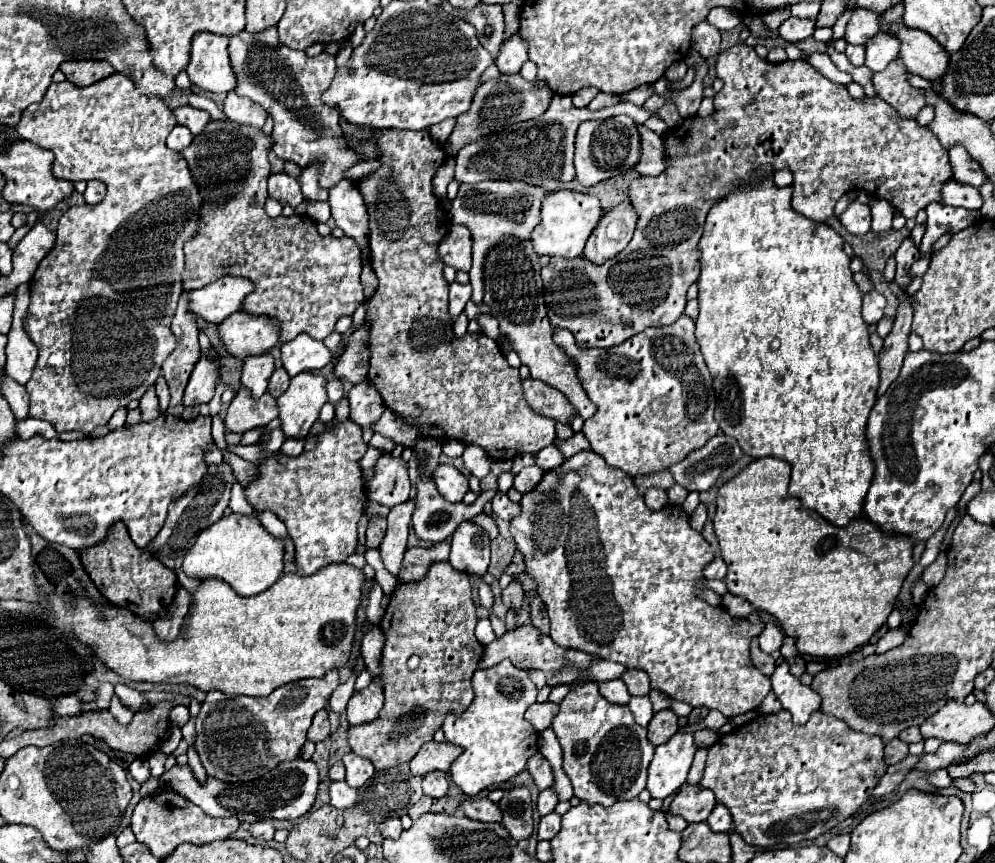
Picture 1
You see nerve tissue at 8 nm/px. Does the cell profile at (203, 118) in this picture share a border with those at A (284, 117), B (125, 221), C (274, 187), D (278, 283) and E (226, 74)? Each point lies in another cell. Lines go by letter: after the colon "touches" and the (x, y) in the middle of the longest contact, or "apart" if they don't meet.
A: apart
B: touches (174, 118)
C: apart
D: touches (203, 130)
E: apart

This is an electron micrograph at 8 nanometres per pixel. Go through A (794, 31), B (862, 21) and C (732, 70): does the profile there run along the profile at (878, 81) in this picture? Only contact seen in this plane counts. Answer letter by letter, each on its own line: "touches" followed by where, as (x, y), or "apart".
A: apart
B: apart
C: touches (894, 108)

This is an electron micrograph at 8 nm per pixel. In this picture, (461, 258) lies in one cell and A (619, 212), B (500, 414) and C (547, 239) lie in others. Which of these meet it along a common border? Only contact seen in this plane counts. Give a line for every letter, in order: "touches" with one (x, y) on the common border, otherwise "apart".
A: apart
B: touches (439, 244)
C: apart

